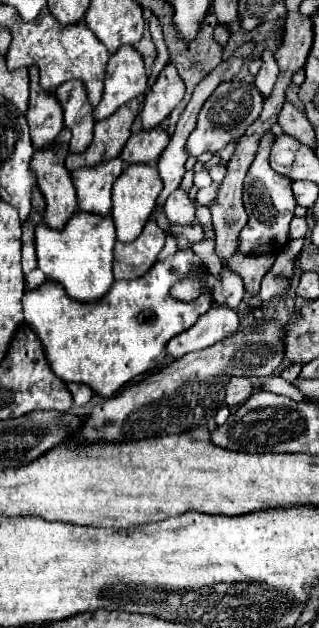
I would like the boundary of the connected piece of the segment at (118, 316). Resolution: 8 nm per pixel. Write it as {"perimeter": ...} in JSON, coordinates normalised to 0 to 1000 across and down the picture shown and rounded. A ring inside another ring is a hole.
{"perimeter":[[[561,398],[524,414],[480,420],[442,446],[361,446],[342,465],[298,481],[229,478],[191,452],[147,446],[122,459],[78,465],[72,500],[103,529],[116,529],[147,573],[191,605],[210,611],[273,611],[304,627],[342,634],[423,599],[498,583],[517,573],[517,548],[661,490],[655,471],[624,471],[605,481],[561,481],[530,468],[536,455],[599,439],[605,430],[611,436],[618,430],[643,430],[630,411],[599,398]],[[448,494],[473,494],[486,510],[436,516],[429,503]]]}

